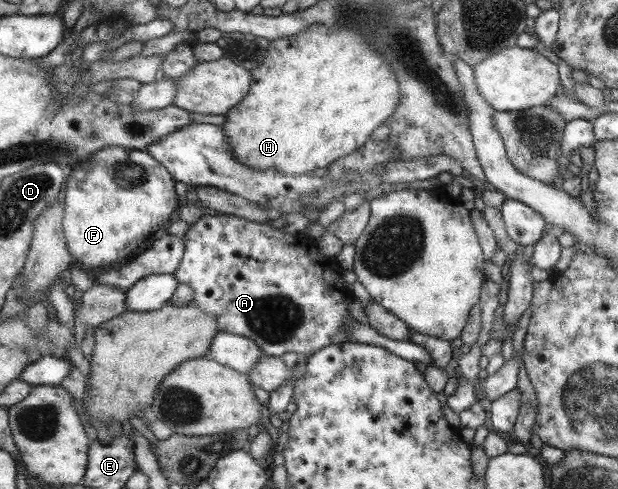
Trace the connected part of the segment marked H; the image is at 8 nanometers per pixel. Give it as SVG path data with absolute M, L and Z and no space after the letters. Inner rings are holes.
M319 23L310 24L299 35L269 41L266 47L265 58L261 60L259 66L253 68L251 76L252 82L247 92L248 94L236 107L233 107L231 111L223 115L225 120L220 127L224 131L226 146L232 152L232 157L239 164L244 164L249 169L255 169L255 171L271 169L277 171L277 173L290 176L310 175L313 174L313 170L316 168L327 169L337 159L344 158L345 155L351 154L351 152L364 146L364 143L370 138L371 131L381 125L383 121L387 120L396 111L400 96L397 78L393 76L393 72L389 72L389 68L383 64L383 59L377 56L377 52L373 52L369 48L367 38L359 33L358 26L356 28L342 28L342 26L327 28Z

